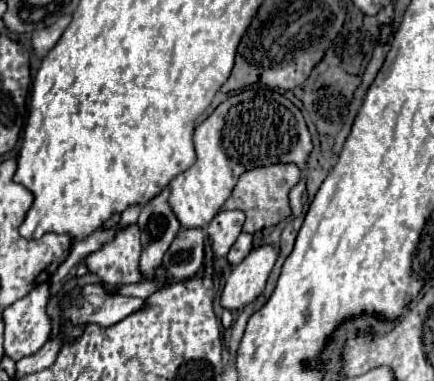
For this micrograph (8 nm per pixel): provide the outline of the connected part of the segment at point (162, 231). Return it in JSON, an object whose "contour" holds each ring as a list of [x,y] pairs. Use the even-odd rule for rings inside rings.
{"contour":[[[163,189],[159,195],[155,195],[141,209],[137,221],[141,229],[141,247],[143,247],[139,259],[139,271],[149,281],[151,277],[155,277],[155,269],[159,269],[165,251],[169,249],[173,237],[181,227],[167,203],[167,197],[169,197],[169,189]]]}

